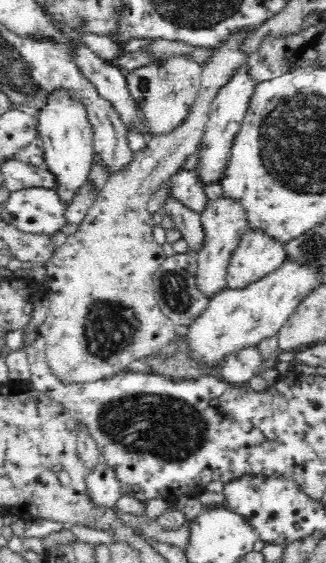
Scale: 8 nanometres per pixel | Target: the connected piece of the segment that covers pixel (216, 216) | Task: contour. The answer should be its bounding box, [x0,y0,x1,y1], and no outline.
[193,194,250,298]

